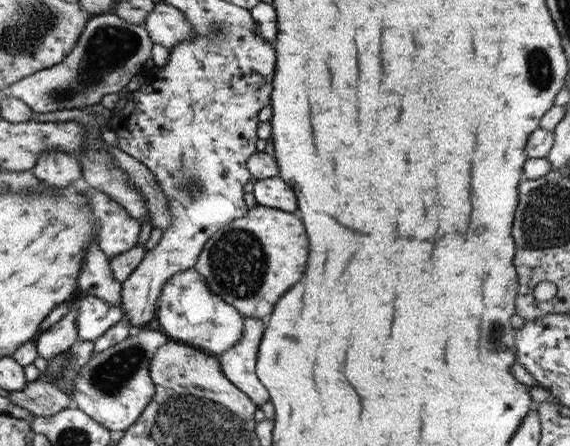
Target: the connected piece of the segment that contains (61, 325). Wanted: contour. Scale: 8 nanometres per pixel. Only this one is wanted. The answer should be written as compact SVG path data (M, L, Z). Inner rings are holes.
M73 304L62 319L47 330L38 332L38 336L34 338L34 347L42 359L48 362L52 357L70 349L70 345L78 337L76 335L76 314L78 314L78 307Z

